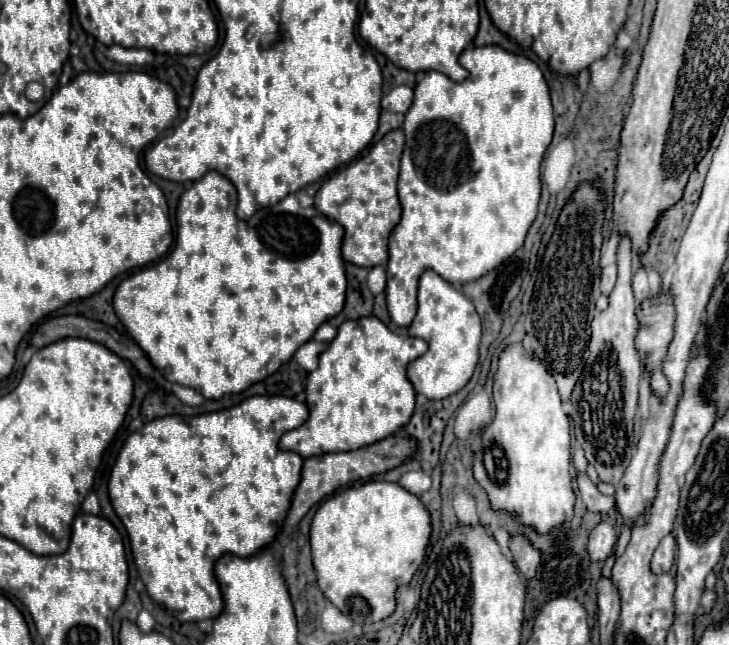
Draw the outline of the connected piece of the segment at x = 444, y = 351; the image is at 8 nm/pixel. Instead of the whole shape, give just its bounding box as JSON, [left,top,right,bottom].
[407,269,481,399]

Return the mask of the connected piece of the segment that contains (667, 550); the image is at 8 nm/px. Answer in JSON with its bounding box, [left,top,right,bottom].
[651,535,675,573]

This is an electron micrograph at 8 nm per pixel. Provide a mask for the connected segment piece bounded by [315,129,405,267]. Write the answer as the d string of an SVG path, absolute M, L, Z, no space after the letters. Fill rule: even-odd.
M401 129L389 131L377 145L369 149L363 157L349 163L343 171L335 173L323 183L315 195L315 209L325 217L337 221L345 229L343 237L343 259L359 267L387 265L389 251L387 243L391 231L401 219L401 203L397 197L397 177L399 161L403 153L405 137Z

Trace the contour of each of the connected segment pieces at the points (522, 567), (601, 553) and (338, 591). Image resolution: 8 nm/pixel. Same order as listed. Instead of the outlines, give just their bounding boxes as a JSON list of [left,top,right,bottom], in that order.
[[511,537,541,581],[589,523,617,561],[311,480,431,623]]

